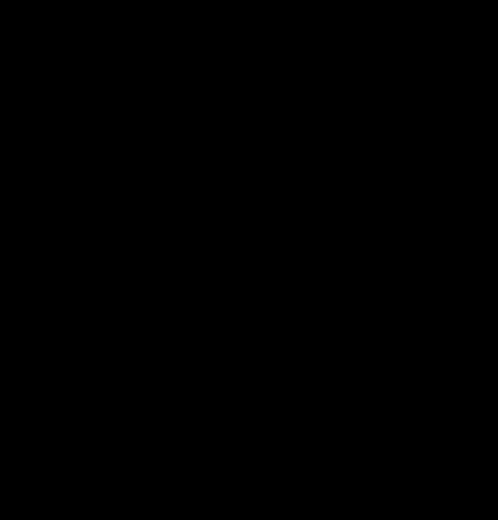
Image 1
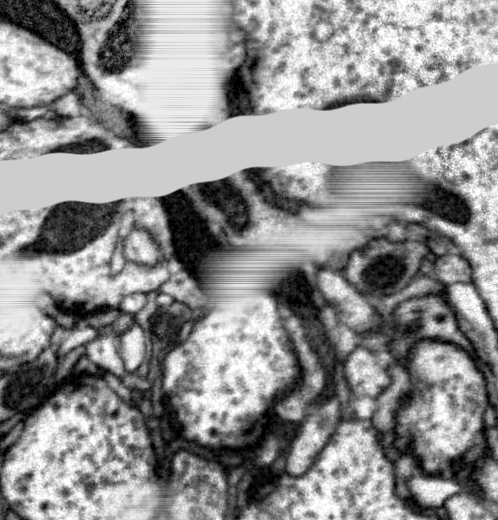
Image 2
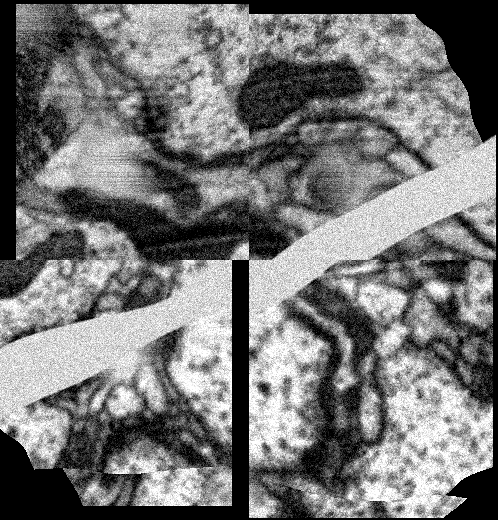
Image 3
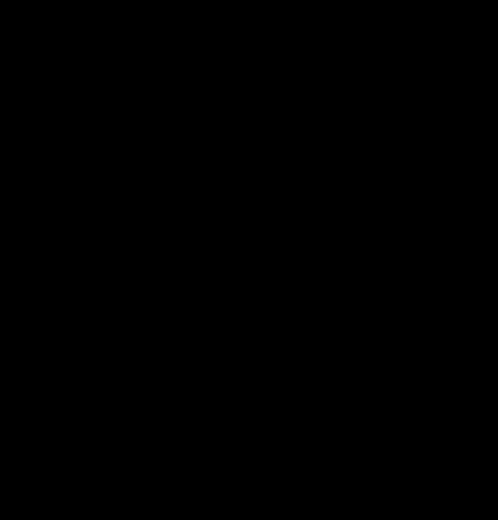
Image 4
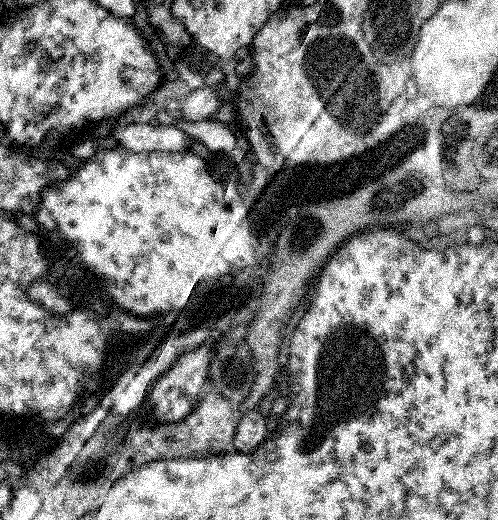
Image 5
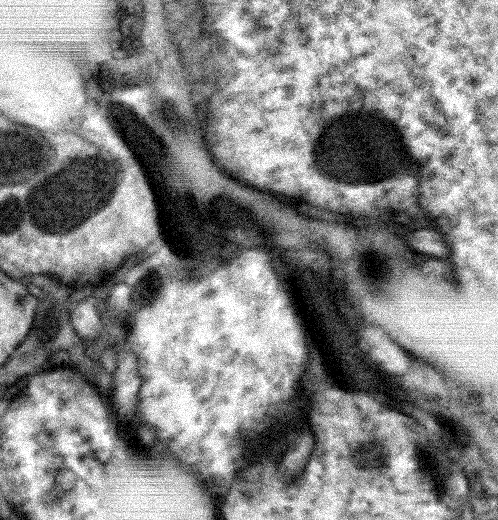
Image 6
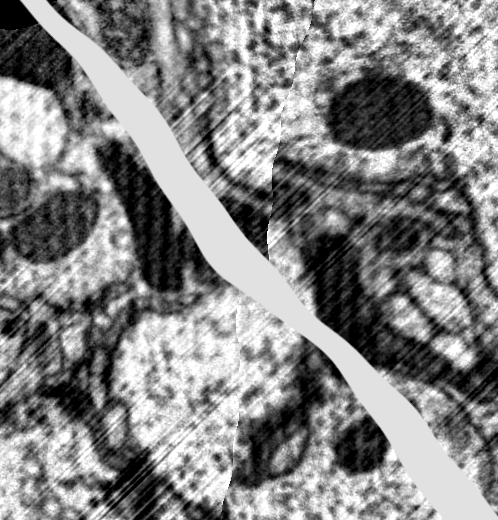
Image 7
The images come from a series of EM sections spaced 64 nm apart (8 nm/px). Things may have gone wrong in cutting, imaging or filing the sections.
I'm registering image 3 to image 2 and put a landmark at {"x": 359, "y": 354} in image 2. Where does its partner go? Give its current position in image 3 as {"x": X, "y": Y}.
{"x": 365, "y": 293}

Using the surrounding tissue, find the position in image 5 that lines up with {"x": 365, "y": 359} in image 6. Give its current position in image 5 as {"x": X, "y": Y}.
{"x": 131, "y": 375}

